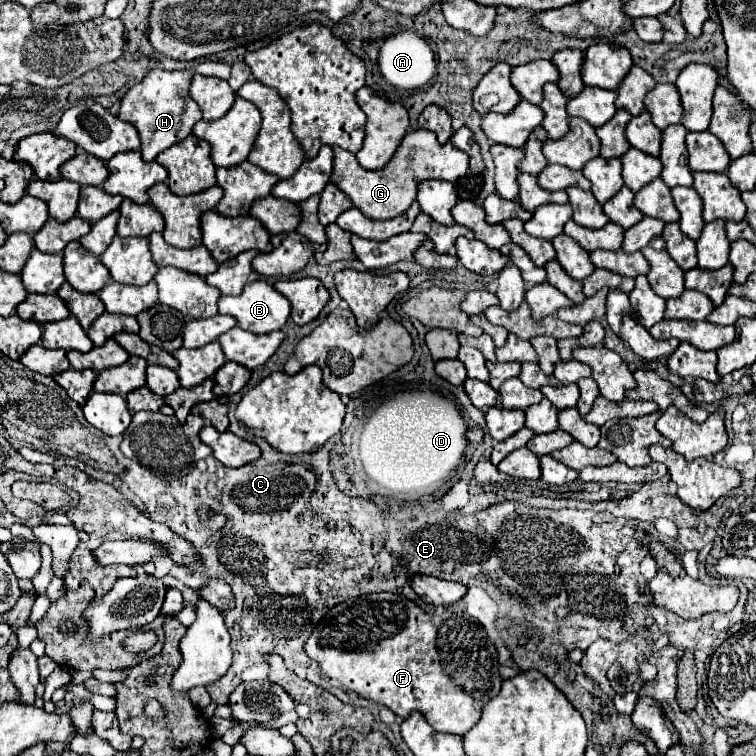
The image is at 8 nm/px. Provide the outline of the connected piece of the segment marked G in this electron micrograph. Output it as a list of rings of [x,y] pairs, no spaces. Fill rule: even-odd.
[[[429,130],[407,132],[401,146],[395,152],[395,158],[385,168],[375,172],[361,168],[355,154],[343,148],[337,148],[333,152],[335,152],[335,166],[333,166],[331,182],[341,192],[345,192],[367,218],[373,220],[391,220],[407,212],[409,206],[417,200],[417,186],[423,180],[437,178],[437,180],[455,182],[469,172],[469,156],[457,150],[451,142],[439,144],[435,134]]]

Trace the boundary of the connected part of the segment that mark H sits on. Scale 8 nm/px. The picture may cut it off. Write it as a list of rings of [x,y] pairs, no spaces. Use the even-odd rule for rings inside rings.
[[[201,62],[191,70],[151,70],[139,84],[131,86],[129,92],[121,100],[121,110],[119,118],[123,122],[131,122],[141,138],[141,154],[145,162],[153,162],[157,154],[163,150],[171,148],[173,144],[185,140],[191,134],[191,128],[195,122],[201,120],[201,110],[197,102],[189,96],[189,84],[195,74],[205,74],[205,76],[217,76],[221,80],[229,80],[229,64],[225,62]]]

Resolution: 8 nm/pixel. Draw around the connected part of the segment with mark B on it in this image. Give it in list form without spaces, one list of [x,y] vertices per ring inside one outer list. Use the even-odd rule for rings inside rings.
[[[265,280],[251,282],[239,296],[221,296],[219,312],[237,318],[237,324],[247,332],[269,334],[281,330],[291,314],[289,300]]]

